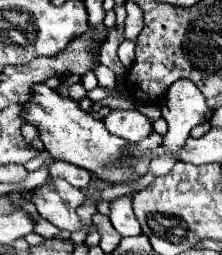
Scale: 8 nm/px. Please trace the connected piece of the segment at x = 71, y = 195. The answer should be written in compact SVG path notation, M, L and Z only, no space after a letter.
M51 177L47 183L35 187L33 191L33 203L39 215L49 223L57 225L59 229L65 229L71 233L79 229L91 231L91 227L85 227L75 213L75 209L83 201L85 201L85 193L69 185L61 177Z

